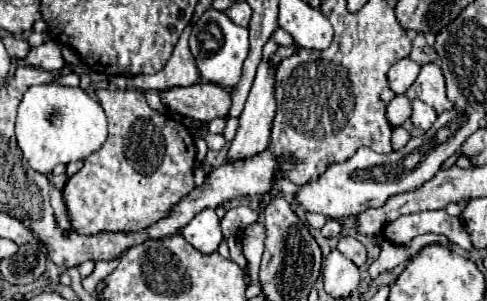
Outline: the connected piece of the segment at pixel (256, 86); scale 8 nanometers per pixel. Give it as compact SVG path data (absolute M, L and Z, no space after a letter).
M262 60L252 84L252 90L248 94L246 106L240 114L240 126L238 132L234 136L234 140L230 142L228 148L228 162L236 162L236 160L246 160L252 158L260 152L264 152L268 148L270 142L270 128L272 128L272 120L274 120L274 112L276 112L276 100L274 100L274 70L270 68L268 60Z

